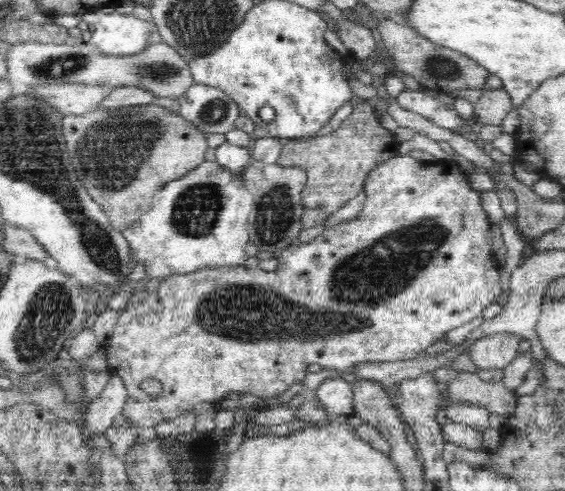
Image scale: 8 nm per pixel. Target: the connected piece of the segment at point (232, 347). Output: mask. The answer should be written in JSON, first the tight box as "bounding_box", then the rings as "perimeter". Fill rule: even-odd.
{"bounding_box":[103,154,502,427],"perimeter":[[[396,154],[395,156],[389,156],[389,159],[386,162],[381,162],[374,167],[374,170],[370,170],[366,180],[363,184],[363,189],[367,196],[367,199],[363,205],[362,210],[358,213],[357,217],[354,220],[342,221],[339,224],[326,227],[322,234],[319,234],[314,240],[311,240],[309,243],[300,243],[299,245],[290,245],[288,248],[285,248],[280,252],[276,257],[277,259],[277,268],[276,270],[266,272],[265,270],[260,269],[259,267],[248,268],[246,265],[234,265],[234,266],[221,266],[216,269],[200,269],[188,274],[181,275],[172,275],[166,277],[164,280],[161,280],[159,286],[156,290],[152,291],[150,294],[147,294],[146,298],[141,303],[129,304],[121,313],[119,313],[120,318],[118,318],[118,323],[113,330],[112,335],[107,339],[106,343],[103,345],[104,351],[108,357],[108,366],[109,370],[118,375],[124,385],[126,386],[126,391],[128,398],[126,400],[126,405],[123,406],[122,414],[126,420],[129,420],[131,424],[134,424],[136,427],[139,426],[149,426],[154,427],[158,422],[162,420],[170,420],[170,418],[176,418],[176,416],[182,416],[182,414],[188,414],[193,410],[198,410],[198,406],[206,406],[206,402],[216,403],[221,401],[224,396],[230,394],[230,392],[240,392],[243,394],[254,394],[262,399],[274,398],[290,390],[291,386],[294,386],[295,383],[302,383],[303,378],[310,378],[310,370],[314,370],[314,366],[322,366],[322,370],[337,370],[338,374],[354,374],[354,366],[366,366],[366,365],[380,365],[382,362],[397,362],[402,360],[414,359],[419,357],[421,352],[426,350],[428,346],[436,344],[436,342],[442,341],[445,339],[445,336],[451,330],[454,330],[458,327],[462,327],[469,322],[472,322],[475,318],[481,317],[482,312],[485,308],[488,308],[490,304],[499,301],[502,294],[502,286],[500,285],[500,271],[498,271],[498,263],[493,254],[492,248],[494,244],[492,243],[492,233],[490,233],[490,219],[486,215],[486,211],[482,209],[480,203],[480,191],[474,190],[470,183],[468,183],[468,176],[470,173],[462,172],[462,168],[452,159],[447,160],[436,160],[436,161],[416,161],[413,157],[410,157],[408,154]],[[144,380],[158,380],[162,384],[162,394],[160,394],[160,400],[158,398],[152,398],[150,394],[146,394],[142,390],[142,382]]]}

